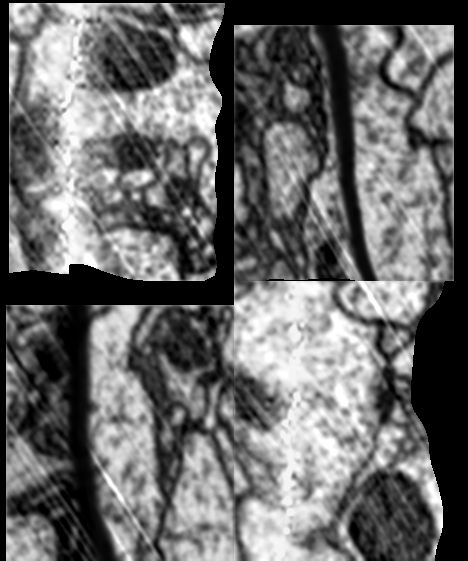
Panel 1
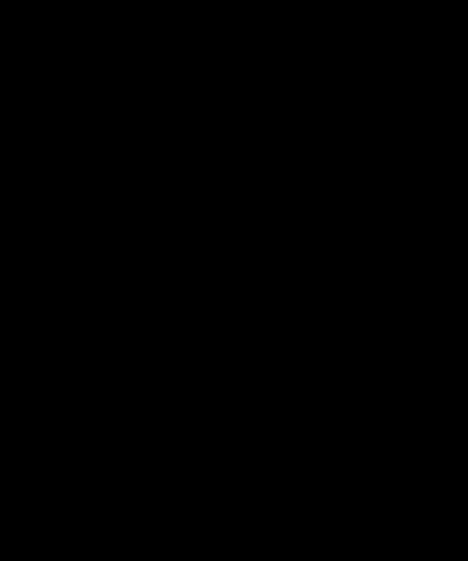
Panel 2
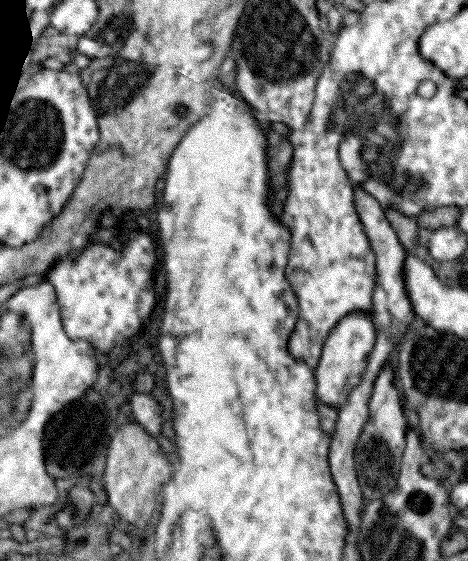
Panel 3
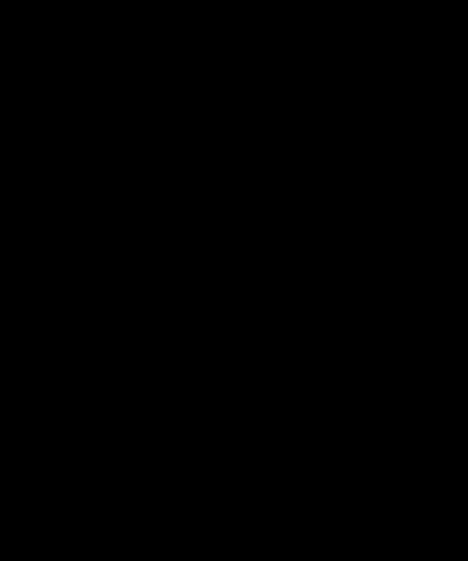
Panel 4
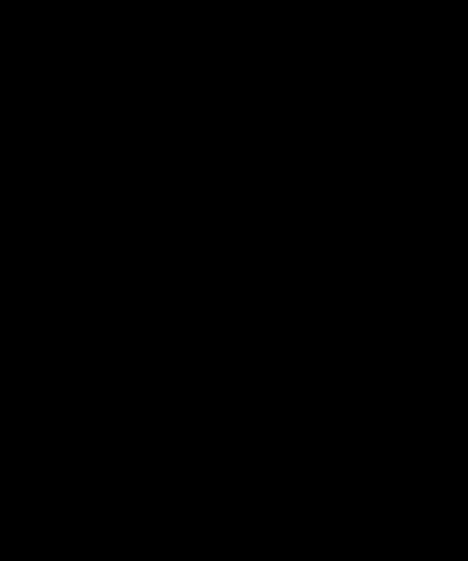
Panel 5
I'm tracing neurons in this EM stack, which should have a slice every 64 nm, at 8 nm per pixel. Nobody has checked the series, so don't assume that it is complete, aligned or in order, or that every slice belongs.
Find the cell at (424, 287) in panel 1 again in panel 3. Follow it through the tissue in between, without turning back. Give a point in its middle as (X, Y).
(463, 49)

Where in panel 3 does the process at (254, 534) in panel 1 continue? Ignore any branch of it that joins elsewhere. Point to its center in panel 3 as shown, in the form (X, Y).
(458, 311)

